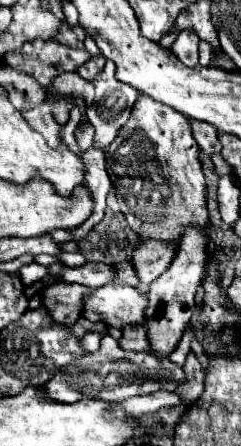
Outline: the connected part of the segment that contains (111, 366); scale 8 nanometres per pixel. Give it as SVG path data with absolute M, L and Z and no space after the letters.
M87 333L81 339L81 347L85 353L91 355L83 355L79 361L61 367L59 371L55 371L55 377L51 377L45 385L39 387L39 389L47 389L45 395L49 395L51 401L57 399L57 403L77 403L81 399L99 399L107 403L119 403L127 397L149 395L161 389L173 391L177 383L183 381L183 369L171 363L169 359L159 361L155 355L149 353L123 351L117 339L113 339L111 335L105 335L101 339L101 333Z

